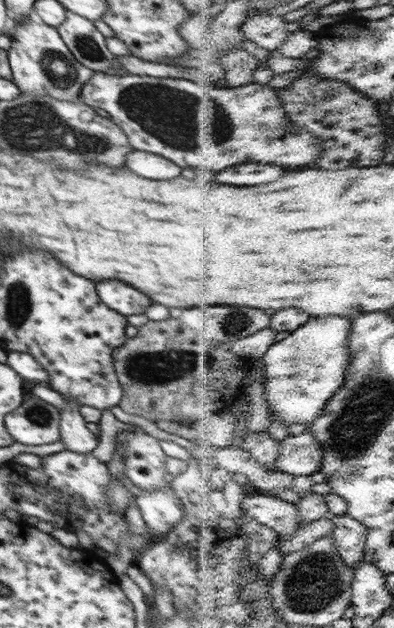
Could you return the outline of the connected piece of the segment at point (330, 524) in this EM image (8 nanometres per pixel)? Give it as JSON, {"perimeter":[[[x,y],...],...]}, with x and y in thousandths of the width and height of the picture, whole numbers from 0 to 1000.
{"perimeter":[[[835,823],[807,830],[772,831],[766,841],[736,857],[736,860],[713,858],[711,874],[728,885],[744,879],[766,877],[782,866],[792,866],[822,854],[850,854],[853,833]]]}

